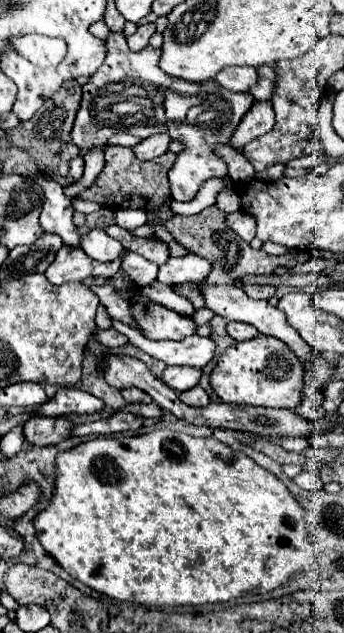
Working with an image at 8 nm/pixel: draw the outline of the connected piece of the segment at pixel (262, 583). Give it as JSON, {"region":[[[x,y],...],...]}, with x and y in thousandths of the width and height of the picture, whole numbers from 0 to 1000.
{"region":[[[494,678],[436,681],[413,687],[384,687],[384,690],[285,690],[250,700],[233,700],[198,712],[174,712],[163,719],[157,782],[140,801],[128,801],[105,814],[99,836],[105,836],[105,852],[116,855],[116,861],[134,867],[145,880],[163,883],[163,889],[198,908],[209,908],[244,924],[337,949],[384,949],[384,953],[436,956],[436,959],[587,956],[587,953],[663,949],[674,943],[698,943],[703,937],[770,938],[802,930],[808,924],[831,921],[855,905],[878,899],[895,902],[901,893],[913,889],[913,880],[924,877],[924,867],[901,861],[890,807],[866,795],[855,795],[855,785],[843,782],[843,776],[831,773],[820,760],[808,760],[785,744],[744,735],[709,716],[680,712],[616,690],[576,694],[547,684],[512,684]]]}

